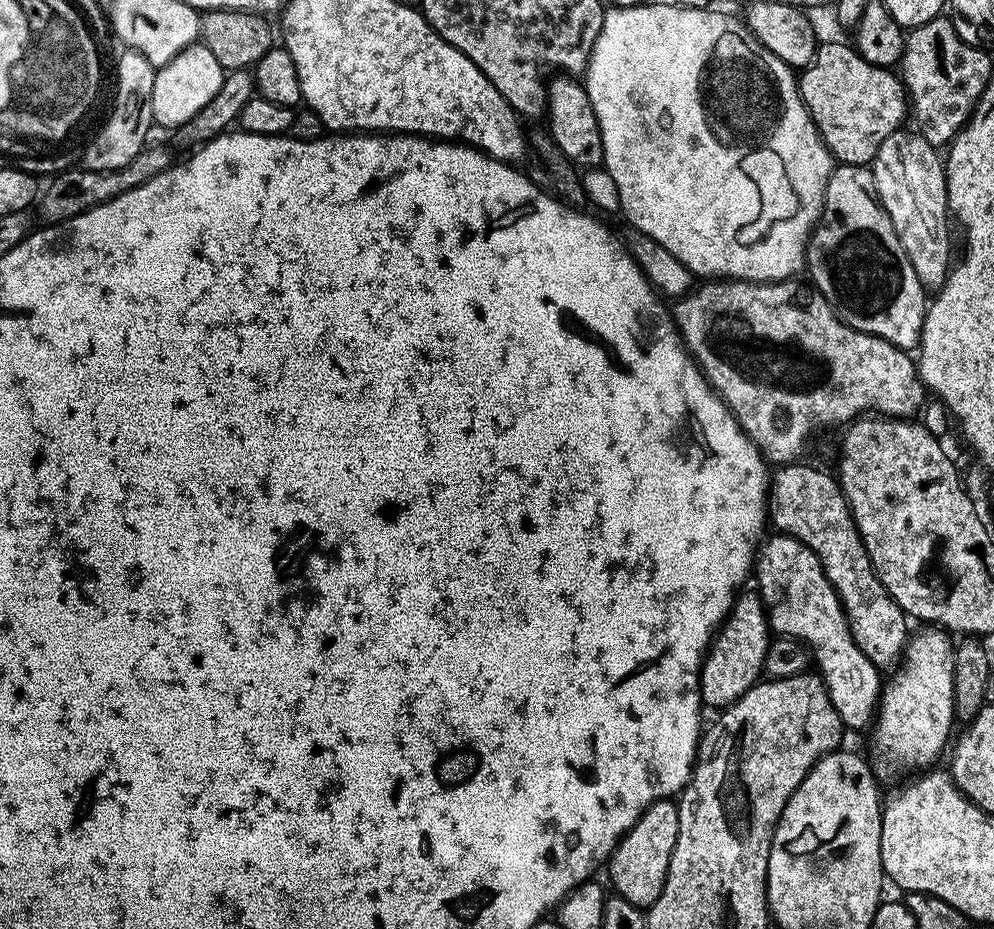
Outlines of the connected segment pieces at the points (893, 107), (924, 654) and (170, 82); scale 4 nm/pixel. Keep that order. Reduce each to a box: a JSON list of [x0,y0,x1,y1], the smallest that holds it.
[[798,42,910,165],[872,626,955,770],[152,42,225,130]]

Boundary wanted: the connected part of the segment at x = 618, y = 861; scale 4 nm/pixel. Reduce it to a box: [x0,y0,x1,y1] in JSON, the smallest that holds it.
[607,799,678,910]

